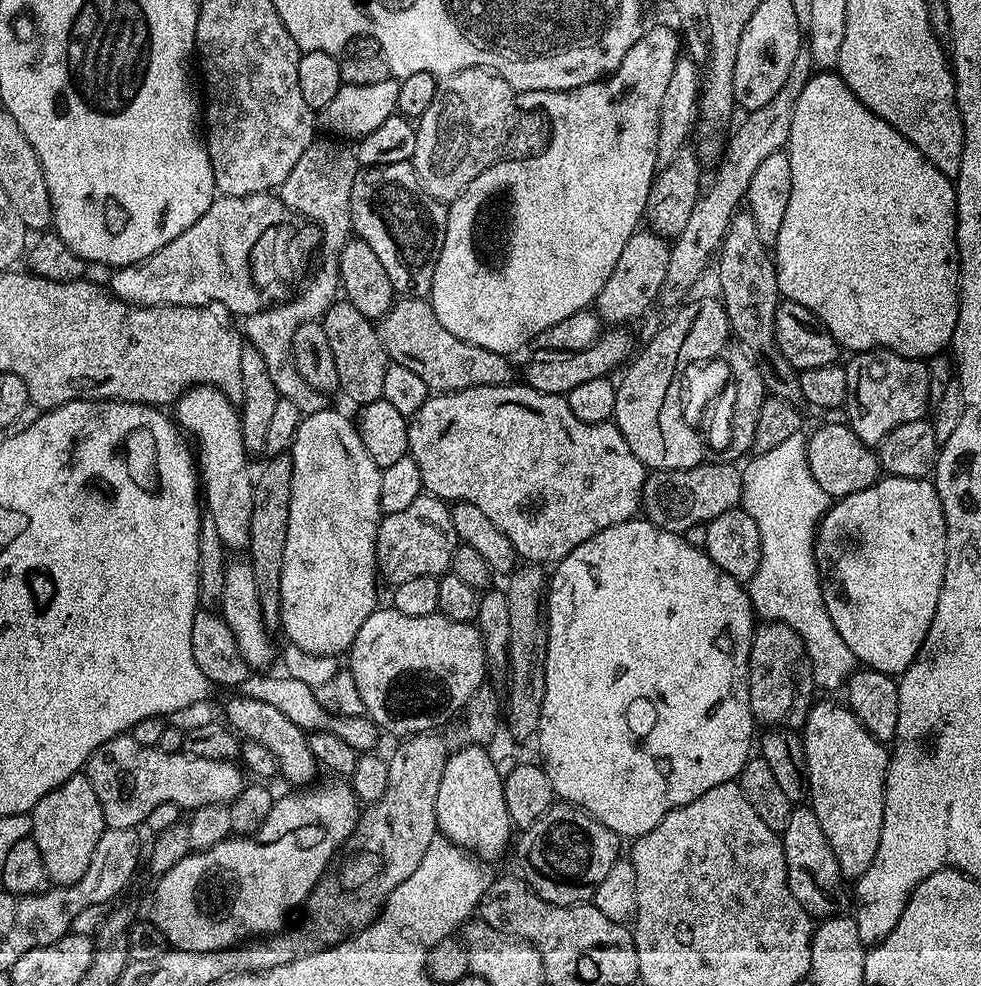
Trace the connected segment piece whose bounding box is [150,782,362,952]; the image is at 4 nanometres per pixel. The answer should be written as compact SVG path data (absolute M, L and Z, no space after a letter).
M351 783L319 784L292 790L289 796L281 800L279 797L273 803L270 814L266 814L266 822L262 822L256 832L236 834L209 848L189 851L178 866L157 879L160 881L152 896L150 920L172 948L217 952L235 948L265 934L275 934L289 923L288 915L307 901L334 857L347 845L352 831L356 829L356 821L362 815Z

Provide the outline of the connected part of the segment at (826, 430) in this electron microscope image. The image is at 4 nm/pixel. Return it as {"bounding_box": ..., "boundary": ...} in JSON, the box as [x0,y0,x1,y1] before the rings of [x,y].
{"bounding_box":[807,423,881,498],"boundary":[[[847,423],[824,424],[813,436],[807,437],[808,465],[814,474],[814,482],[830,498],[849,496],[858,490],[866,490],[881,479],[880,457],[869,445],[860,441],[858,434]]]}

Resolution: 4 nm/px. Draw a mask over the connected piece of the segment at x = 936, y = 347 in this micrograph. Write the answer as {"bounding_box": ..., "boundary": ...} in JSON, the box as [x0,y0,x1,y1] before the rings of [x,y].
{"bounding_box":[774,70,960,361],"boundary":[[[820,70],[817,71],[806,82],[806,86],[802,90],[802,94],[798,94],[798,106],[794,106],[794,123],[790,126],[790,138],[786,149],[790,158],[790,206],[786,206],[786,214],[782,218],[782,227],[778,230],[778,238],[774,245],[774,263],[776,265],[776,277],[778,278],[778,290],[781,297],[786,300],[798,302],[798,306],[806,306],[806,310],[810,310],[819,318],[826,326],[826,330],[830,330],[830,334],[835,338],[837,345],[841,349],[849,348],[849,353],[870,352],[873,350],[887,350],[897,352],[899,356],[905,356],[911,360],[927,361],[933,356],[939,356],[952,343],[952,335],[956,329],[958,322],[958,310],[960,309],[960,251],[956,245],[956,186],[955,183],[946,175],[942,174],[942,170],[938,170],[932,163],[928,161],[919,150],[909,142],[898,130],[894,130],[894,126],[890,126],[890,122],[886,122],[882,118],[878,118],[878,114],[871,112],[860,99],[850,90],[850,86],[846,86],[846,82],[835,71]]]}

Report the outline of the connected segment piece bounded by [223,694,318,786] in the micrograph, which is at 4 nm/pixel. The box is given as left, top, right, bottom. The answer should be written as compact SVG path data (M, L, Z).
M243 694L236 695L225 706L225 718L223 717L223 719L244 740L262 742L262 746L266 746L266 750L270 750L278 761L279 775L281 777L284 775L292 783L292 786L311 785L317 779L315 776L316 770L318 771L318 763L314 754L311 753L308 736L304 729L294 722L290 722L290 718L286 718L286 714L282 714L282 710L274 710L274 706L270 706L266 702L258 702L258 698L249 698Z

